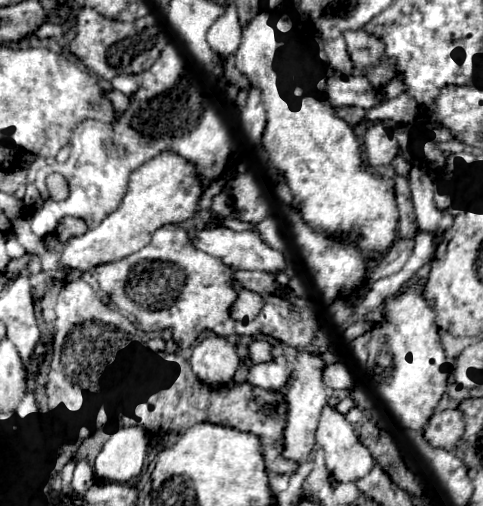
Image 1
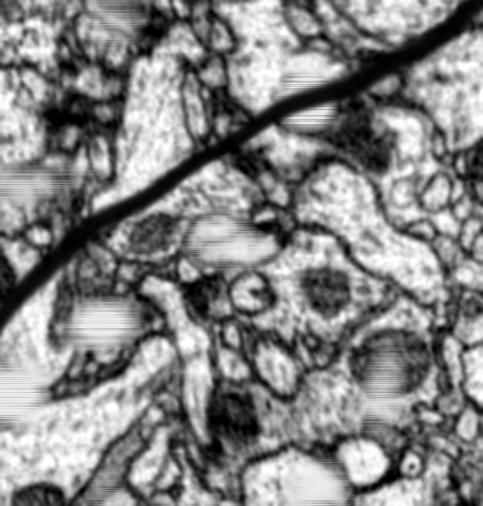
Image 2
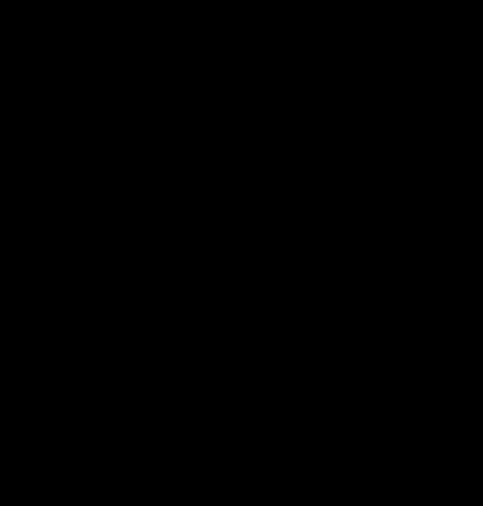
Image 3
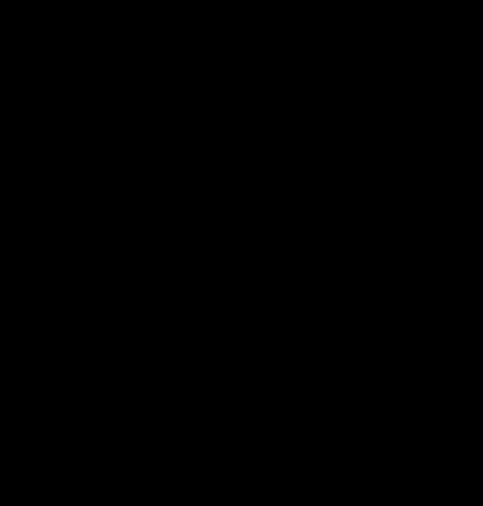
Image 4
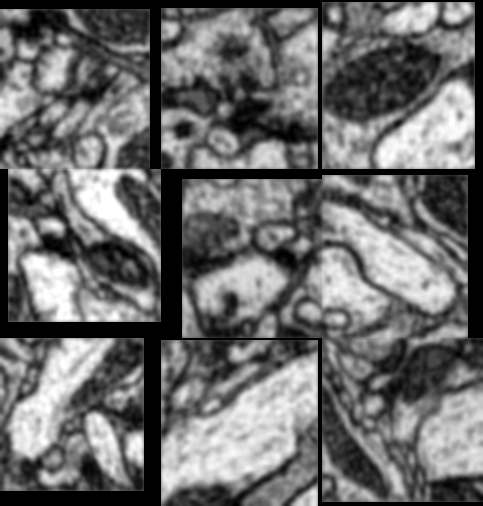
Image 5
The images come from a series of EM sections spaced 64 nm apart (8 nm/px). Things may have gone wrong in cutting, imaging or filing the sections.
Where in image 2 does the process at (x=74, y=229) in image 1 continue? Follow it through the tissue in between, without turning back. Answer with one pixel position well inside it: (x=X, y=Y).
(x=424, y=229)

